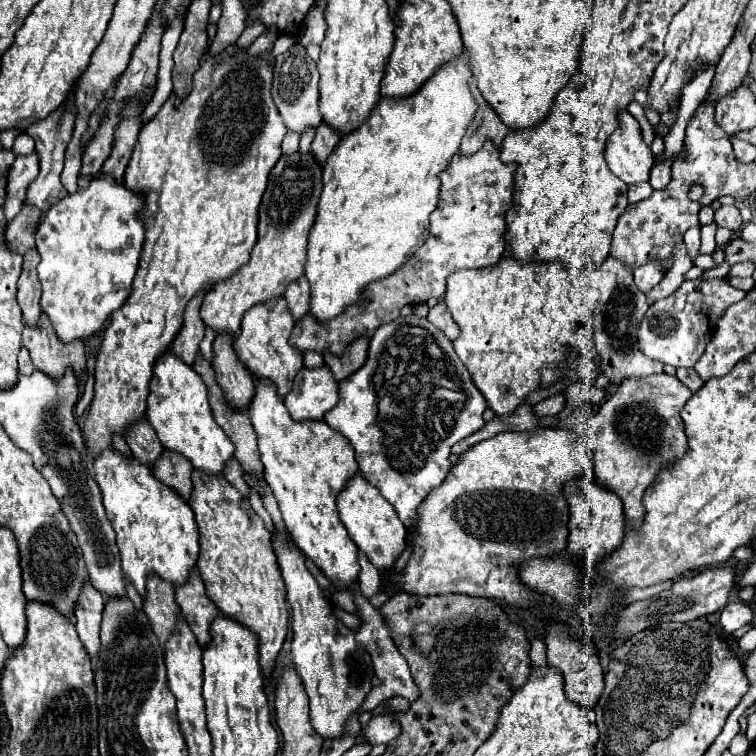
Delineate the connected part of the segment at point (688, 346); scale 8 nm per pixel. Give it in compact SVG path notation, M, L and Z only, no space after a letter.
M725 280L683 282L671 296L657 300L653 306L649 306L637 330L637 348L645 356L663 364L691 368L703 354L707 342L711 340L711 330L715 330L719 314L723 314L723 310L731 302L739 302L743 298L745 292L729 286Z

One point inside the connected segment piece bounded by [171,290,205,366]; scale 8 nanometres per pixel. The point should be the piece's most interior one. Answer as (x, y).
(186, 345)

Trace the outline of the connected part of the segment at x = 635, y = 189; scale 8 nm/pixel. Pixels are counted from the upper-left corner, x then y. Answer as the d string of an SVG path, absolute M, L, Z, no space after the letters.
M641 182L641 186L631 186L631 188L629 188L627 200L629 200L629 204L635 204L635 202L647 198L651 192L653 192L651 184L649 184L649 182Z

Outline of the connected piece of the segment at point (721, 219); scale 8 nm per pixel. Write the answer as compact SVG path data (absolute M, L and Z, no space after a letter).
M721 206L721 208L715 212L715 224L737 232L737 230L741 228L739 208L737 208L737 206Z

